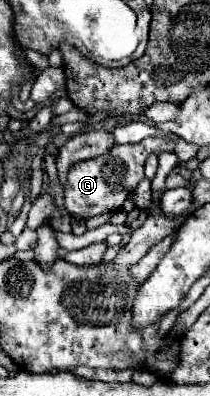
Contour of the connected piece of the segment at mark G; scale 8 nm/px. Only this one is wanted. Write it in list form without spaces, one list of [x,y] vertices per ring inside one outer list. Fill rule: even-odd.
[[[149,137],[149,139],[143,139],[143,141],[133,143],[133,145],[115,145],[105,155],[75,163],[69,169],[67,181],[65,181],[65,187],[63,187],[65,209],[71,215],[77,215],[81,219],[89,219],[89,217],[95,217],[99,213],[109,213],[109,211],[121,209],[123,201],[127,199],[127,193],[131,193],[139,185],[139,181],[145,177],[143,175],[145,159],[151,153],[161,153],[161,151],[171,151],[169,141]]]

